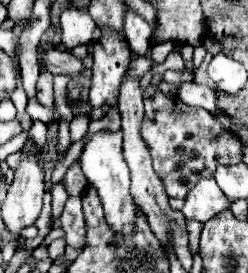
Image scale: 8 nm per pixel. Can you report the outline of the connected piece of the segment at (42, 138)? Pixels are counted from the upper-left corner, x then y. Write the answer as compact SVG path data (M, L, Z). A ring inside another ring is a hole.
M35 120L33 128L29 130L29 136L33 136L39 146L45 146L45 142L47 142L47 126L41 120Z

